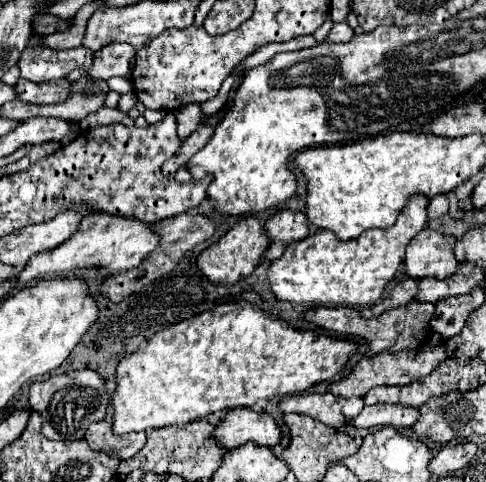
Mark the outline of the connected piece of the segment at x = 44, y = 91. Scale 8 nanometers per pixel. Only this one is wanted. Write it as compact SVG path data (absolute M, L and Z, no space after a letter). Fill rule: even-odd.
M20 78L16 82L18 98L32 104L56 104L64 102L70 94L70 82L66 78L62 80L50 80L50 82L30 82Z

